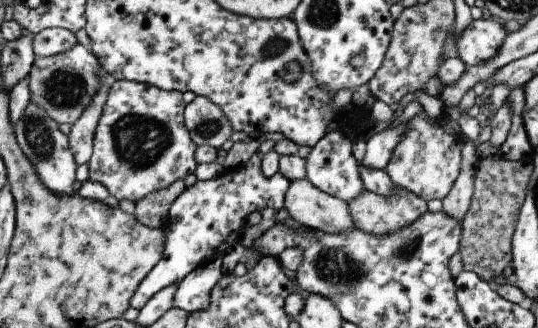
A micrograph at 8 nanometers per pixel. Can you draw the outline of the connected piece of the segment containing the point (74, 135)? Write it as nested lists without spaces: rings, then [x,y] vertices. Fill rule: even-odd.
[[[100,68],[100,87],[98,87],[96,95],[92,97],[90,105],[86,107],[86,111],[73,124],[68,139],[77,166],[88,164],[92,158],[94,133],[96,133],[102,109],[106,105],[106,99],[108,99],[108,91],[115,81],[110,73],[106,73],[104,69]]]

